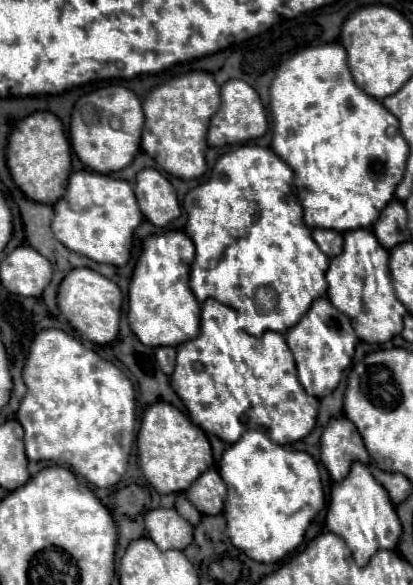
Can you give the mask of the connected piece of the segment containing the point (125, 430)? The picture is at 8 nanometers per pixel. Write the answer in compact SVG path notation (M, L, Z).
M50 328L42 330L34 338L22 378L28 392L20 402L16 418L24 428L26 456L30 460L52 460L66 464L98 488L114 486L126 472L128 456L134 442L136 394L126 374L112 362L98 356L94 350L86 348L78 338L66 334L64 330Z

